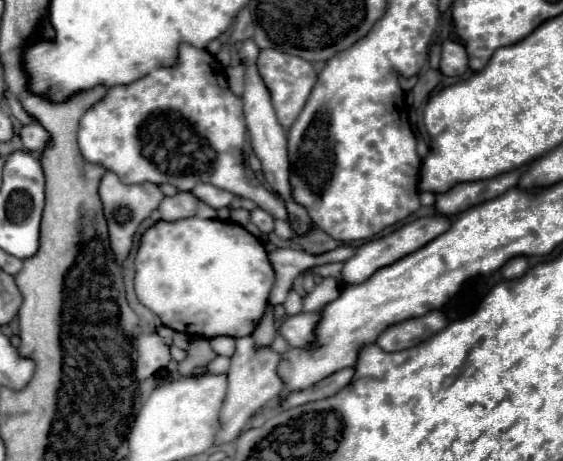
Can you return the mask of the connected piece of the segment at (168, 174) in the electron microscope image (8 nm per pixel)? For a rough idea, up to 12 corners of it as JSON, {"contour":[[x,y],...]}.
{"contour":[[223,65],[107,89],[79,123],[89,163],[123,183],[211,183],[289,223],[243,147]]}

